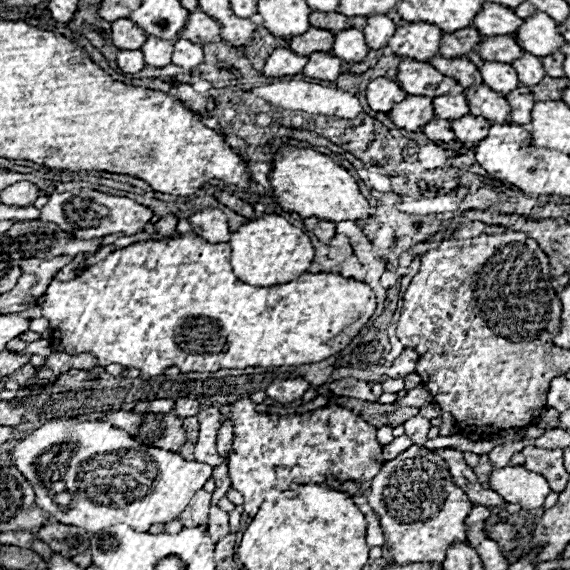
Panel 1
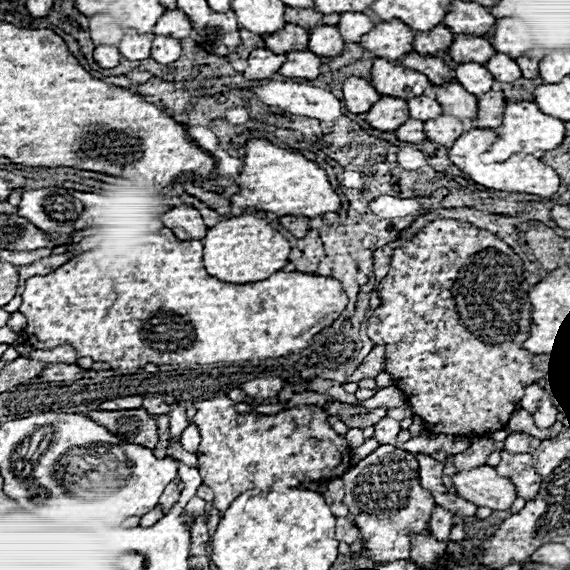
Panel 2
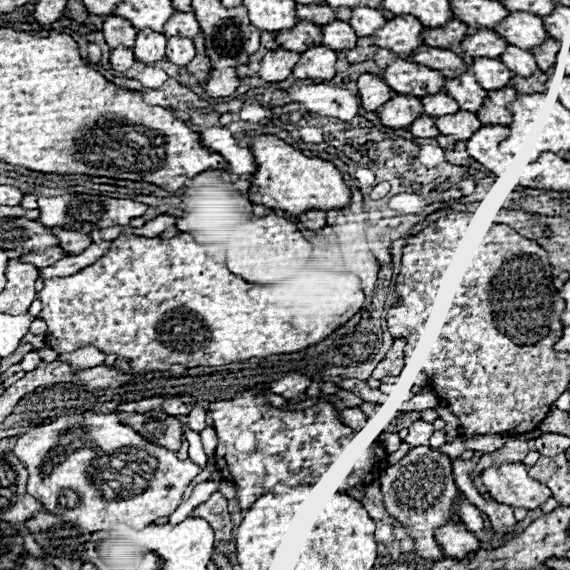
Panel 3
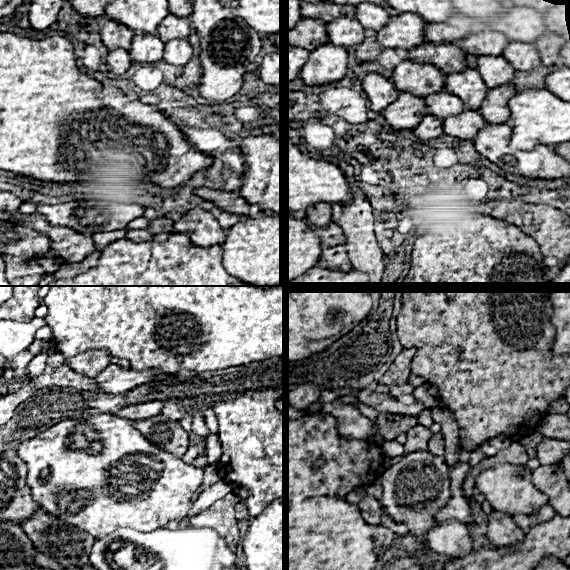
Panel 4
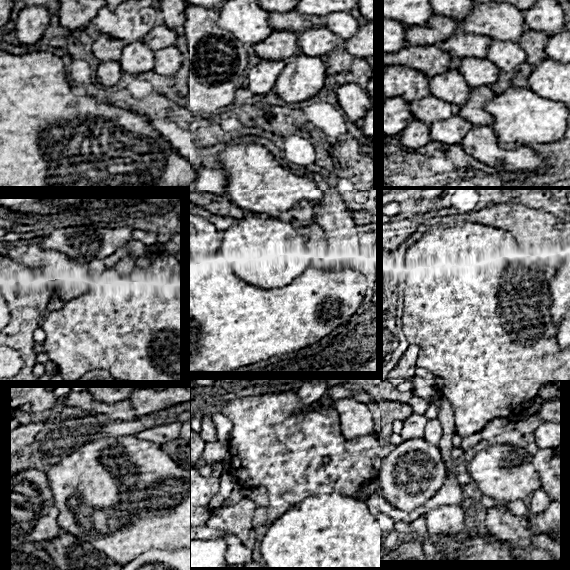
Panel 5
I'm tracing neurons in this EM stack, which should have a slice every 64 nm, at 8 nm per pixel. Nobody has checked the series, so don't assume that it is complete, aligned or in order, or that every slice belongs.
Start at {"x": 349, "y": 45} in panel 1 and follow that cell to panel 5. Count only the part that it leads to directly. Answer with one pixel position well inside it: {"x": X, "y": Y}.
{"x": 316, "y": 41}

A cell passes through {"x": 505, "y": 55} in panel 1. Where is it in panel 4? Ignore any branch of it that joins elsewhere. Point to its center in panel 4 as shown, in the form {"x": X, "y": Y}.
{"x": 487, "y": 44}

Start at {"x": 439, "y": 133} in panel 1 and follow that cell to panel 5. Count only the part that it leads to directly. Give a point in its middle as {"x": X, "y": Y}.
{"x": 417, "y": 137}

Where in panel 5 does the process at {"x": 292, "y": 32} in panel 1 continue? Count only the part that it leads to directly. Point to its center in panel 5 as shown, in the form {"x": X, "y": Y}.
{"x": 242, "y": 16}

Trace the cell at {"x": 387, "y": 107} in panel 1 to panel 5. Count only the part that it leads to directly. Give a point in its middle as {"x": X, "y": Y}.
{"x": 354, "y": 102}

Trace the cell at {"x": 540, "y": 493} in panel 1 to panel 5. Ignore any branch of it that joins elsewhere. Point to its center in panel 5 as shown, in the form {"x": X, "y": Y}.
{"x": 504, "y": 472}

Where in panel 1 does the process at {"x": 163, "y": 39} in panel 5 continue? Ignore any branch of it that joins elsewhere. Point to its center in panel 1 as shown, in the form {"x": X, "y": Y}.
{"x": 201, "y": 29}

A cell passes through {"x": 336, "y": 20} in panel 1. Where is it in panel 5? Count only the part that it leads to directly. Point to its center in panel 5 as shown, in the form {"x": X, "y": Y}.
{"x": 280, "y": 21}

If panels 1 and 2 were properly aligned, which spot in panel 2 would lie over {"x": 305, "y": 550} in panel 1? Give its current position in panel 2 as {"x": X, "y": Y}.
{"x": 274, "y": 548}

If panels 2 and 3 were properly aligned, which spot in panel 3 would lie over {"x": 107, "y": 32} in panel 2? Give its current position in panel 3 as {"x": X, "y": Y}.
{"x": 123, "y": 34}

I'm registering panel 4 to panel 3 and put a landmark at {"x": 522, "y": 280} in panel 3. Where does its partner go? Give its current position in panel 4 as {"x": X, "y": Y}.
{"x": 518, "y": 273}

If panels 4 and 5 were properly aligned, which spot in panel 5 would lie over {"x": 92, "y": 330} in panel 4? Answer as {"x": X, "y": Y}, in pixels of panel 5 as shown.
{"x": 91, "y": 354}

